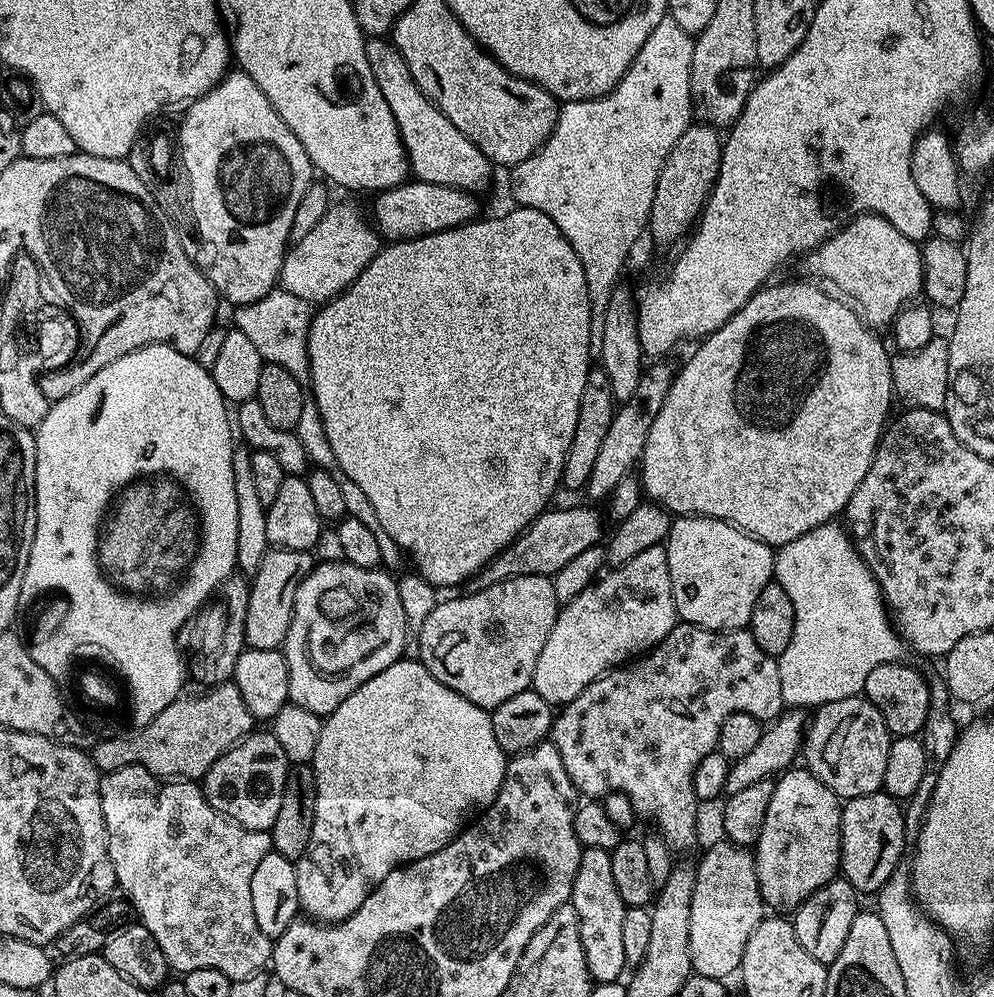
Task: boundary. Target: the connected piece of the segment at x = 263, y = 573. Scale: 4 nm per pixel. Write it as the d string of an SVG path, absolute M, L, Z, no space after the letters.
M272 548L262 566L251 577L248 589L248 609L244 627L244 643L247 647L258 650L280 648L290 630L291 616L294 614L295 595L299 584L311 574L314 556L311 551L299 552L285 548Z

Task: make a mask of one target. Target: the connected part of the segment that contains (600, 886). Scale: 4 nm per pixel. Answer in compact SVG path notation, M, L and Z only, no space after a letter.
M584 848L580 853L578 874L574 878L570 902L578 914L587 967L592 964L625 964L626 960L622 947L622 918L626 905L618 894L618 886L614 886L611 861L607 848Z

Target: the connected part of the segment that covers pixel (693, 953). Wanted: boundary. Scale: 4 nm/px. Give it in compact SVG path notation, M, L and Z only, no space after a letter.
M723 842L716 844L695 865L696 881L694 882L694 898L690 902L690 962L692 971L697 976L705 976L711 980L727 981L727 976L735 977L740 971L742 954L746 950L746 942L750 942L750 934L765 919L766 905L760 896L758 874L756 873L756 857L747 847Z

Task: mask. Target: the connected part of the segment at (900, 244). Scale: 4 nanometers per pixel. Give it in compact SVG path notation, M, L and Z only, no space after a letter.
M853 216L820 245L820 272L837 293L845 292L840 294L859 309L873 329L880 330L883 324L891 325L897 314L921 295L924 267L920 250L921 245L896 230L887 216Z

